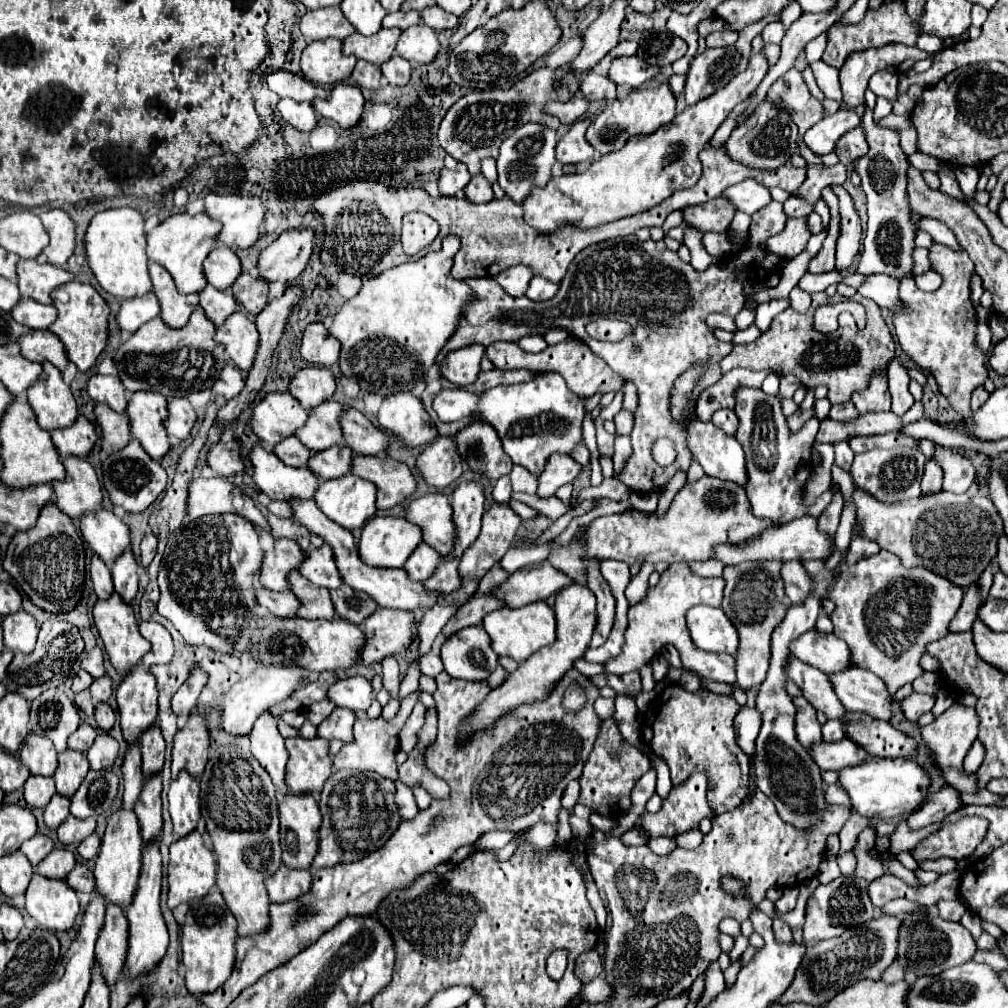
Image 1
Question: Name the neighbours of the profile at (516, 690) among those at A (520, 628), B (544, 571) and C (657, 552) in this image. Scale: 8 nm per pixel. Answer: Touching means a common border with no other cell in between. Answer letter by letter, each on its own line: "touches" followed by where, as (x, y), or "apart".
A: touches (546, 645)
B: touches (563, 587)
C: touches (580, 582)

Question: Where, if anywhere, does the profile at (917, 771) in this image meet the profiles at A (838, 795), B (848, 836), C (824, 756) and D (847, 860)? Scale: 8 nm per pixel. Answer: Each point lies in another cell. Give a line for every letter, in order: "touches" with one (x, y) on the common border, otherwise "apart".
A: touches (848, 794)
B: touches (860, 814)
C: touches (855, 765)
D: apart

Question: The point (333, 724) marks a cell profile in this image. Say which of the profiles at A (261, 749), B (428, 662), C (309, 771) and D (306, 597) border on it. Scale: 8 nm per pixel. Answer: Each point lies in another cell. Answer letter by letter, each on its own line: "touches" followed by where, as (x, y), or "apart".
A: apart
B: apart
C: touches (323, 737)
D: apart

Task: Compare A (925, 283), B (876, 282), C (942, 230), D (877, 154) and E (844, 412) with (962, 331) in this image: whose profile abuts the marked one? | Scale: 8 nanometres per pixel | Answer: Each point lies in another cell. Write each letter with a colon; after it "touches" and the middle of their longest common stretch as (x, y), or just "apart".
A: touches (934, 289)
B: touches (899, 298)
C: touches (947, 245)
D: touches (907, 277)
E: apart

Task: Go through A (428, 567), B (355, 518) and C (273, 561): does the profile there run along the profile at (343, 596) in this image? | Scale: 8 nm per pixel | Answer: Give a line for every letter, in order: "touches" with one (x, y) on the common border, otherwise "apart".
A: apart
B: apart
C: apart

